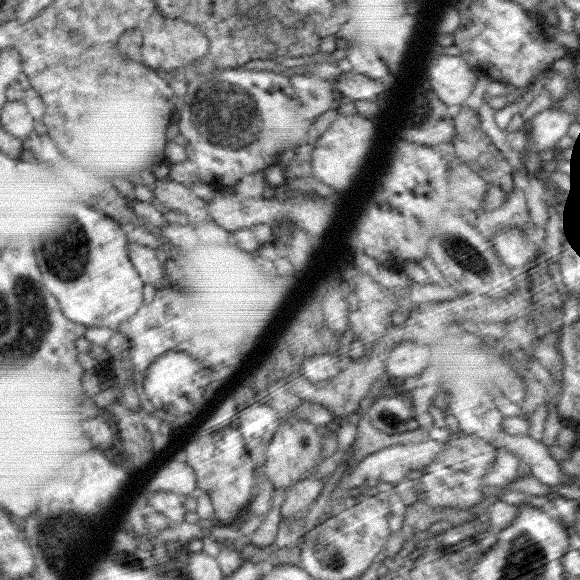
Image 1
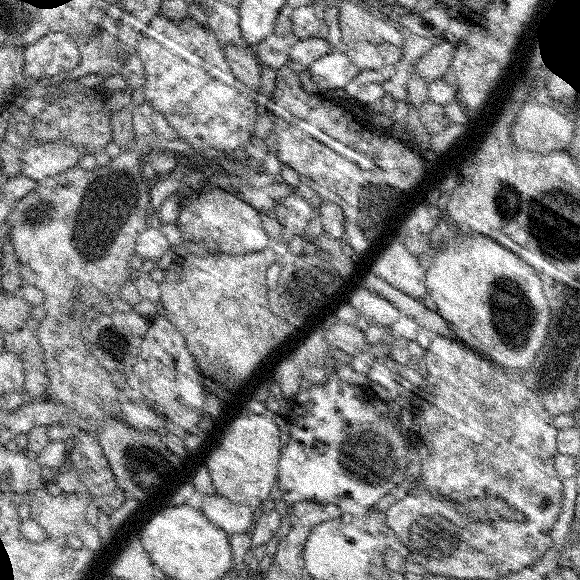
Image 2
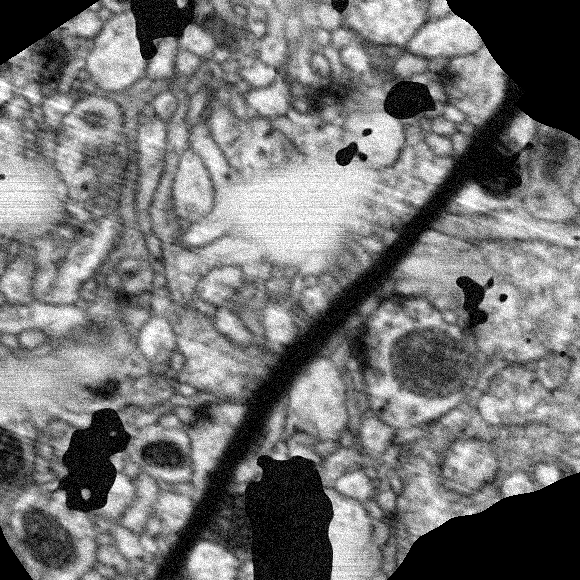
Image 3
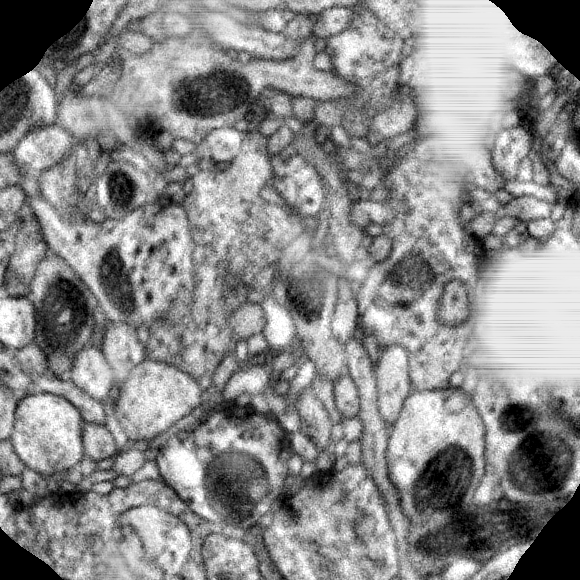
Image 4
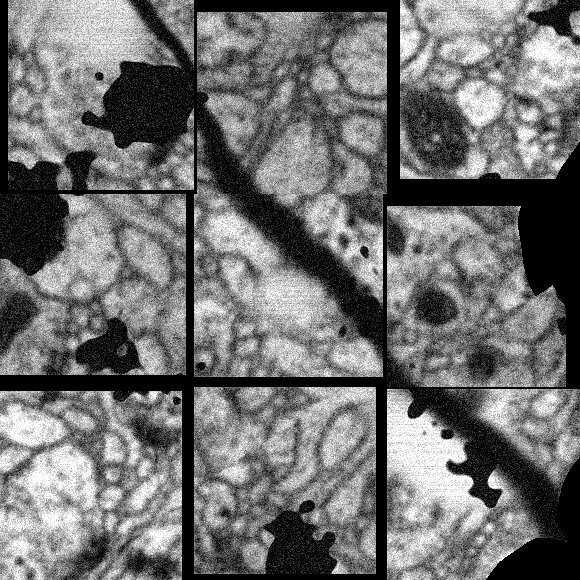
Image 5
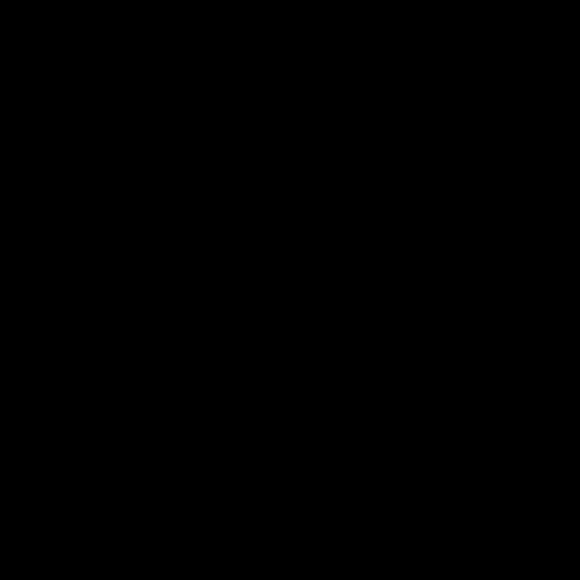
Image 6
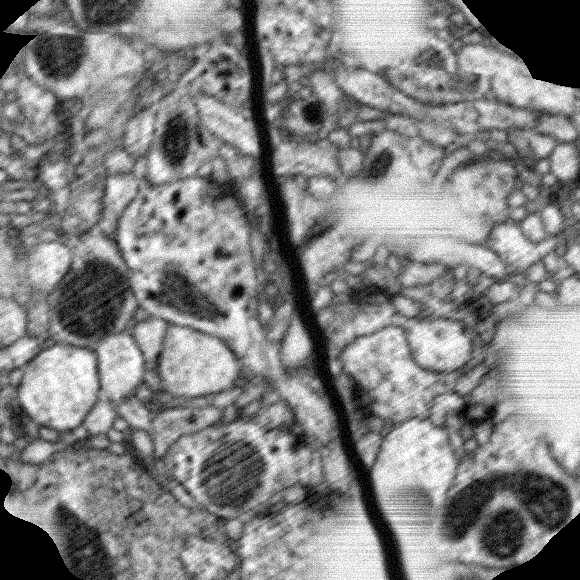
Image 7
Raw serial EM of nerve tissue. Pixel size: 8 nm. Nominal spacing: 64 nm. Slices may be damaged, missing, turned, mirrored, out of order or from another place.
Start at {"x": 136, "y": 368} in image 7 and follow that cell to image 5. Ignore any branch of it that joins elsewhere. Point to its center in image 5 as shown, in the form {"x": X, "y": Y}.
{"x": 363, "y": 133}

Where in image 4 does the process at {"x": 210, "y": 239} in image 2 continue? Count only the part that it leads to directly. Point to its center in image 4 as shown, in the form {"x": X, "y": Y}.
{"x": 297, "y": 181}

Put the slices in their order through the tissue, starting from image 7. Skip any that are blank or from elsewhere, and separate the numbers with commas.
7, 1, 3, 5, 4, 2

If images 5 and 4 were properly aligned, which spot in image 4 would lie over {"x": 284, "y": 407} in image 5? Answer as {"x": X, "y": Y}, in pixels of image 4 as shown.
{"x": 371, "y": 187}

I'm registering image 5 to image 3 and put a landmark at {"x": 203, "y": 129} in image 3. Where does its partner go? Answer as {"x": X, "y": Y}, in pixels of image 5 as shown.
{"x": 296, "y": 475}

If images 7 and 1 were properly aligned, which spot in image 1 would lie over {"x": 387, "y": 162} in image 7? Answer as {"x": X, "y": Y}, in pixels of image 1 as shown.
{"x": 300, "y": 439}

